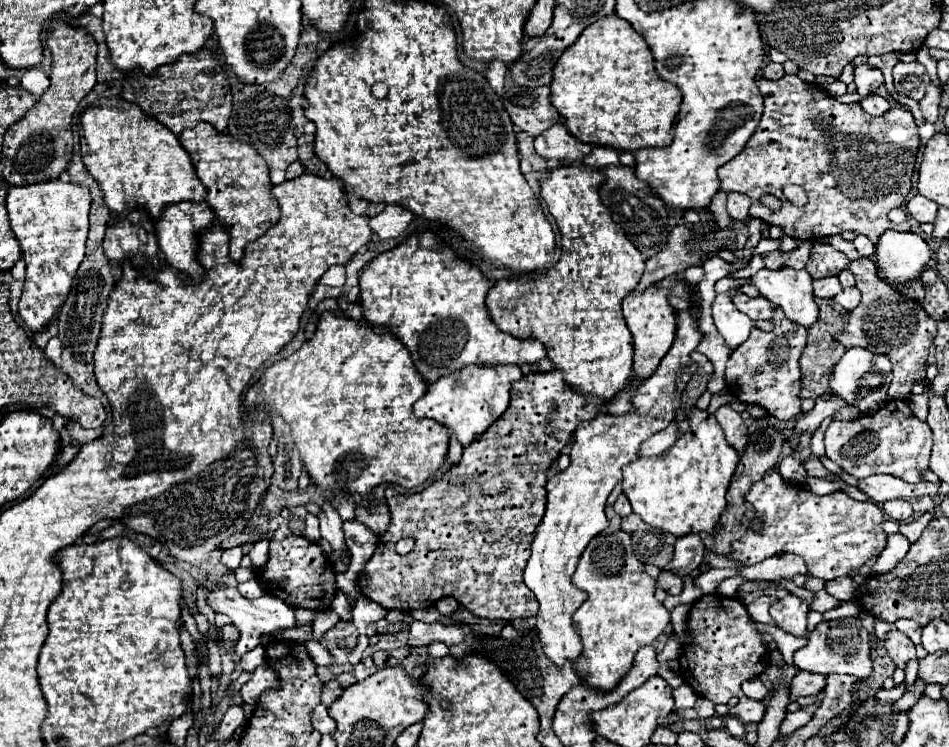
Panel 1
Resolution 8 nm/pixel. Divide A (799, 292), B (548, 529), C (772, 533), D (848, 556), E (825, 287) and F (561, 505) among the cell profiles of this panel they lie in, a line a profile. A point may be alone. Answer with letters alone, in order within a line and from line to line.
A
B F
C D
E

